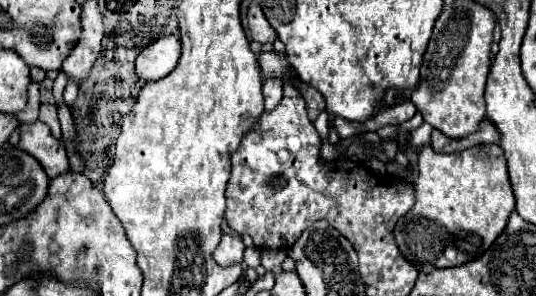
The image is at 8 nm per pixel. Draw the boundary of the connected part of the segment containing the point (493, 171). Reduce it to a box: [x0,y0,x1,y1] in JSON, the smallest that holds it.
[394,145,514,273]

